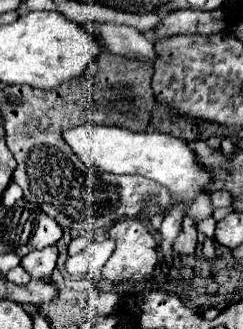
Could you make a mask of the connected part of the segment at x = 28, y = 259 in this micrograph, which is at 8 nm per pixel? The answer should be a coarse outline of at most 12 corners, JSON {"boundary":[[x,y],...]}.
{"boundary":[[48,245],[22,257],[22,267],[40,279],[58,261],[58,247]]}

